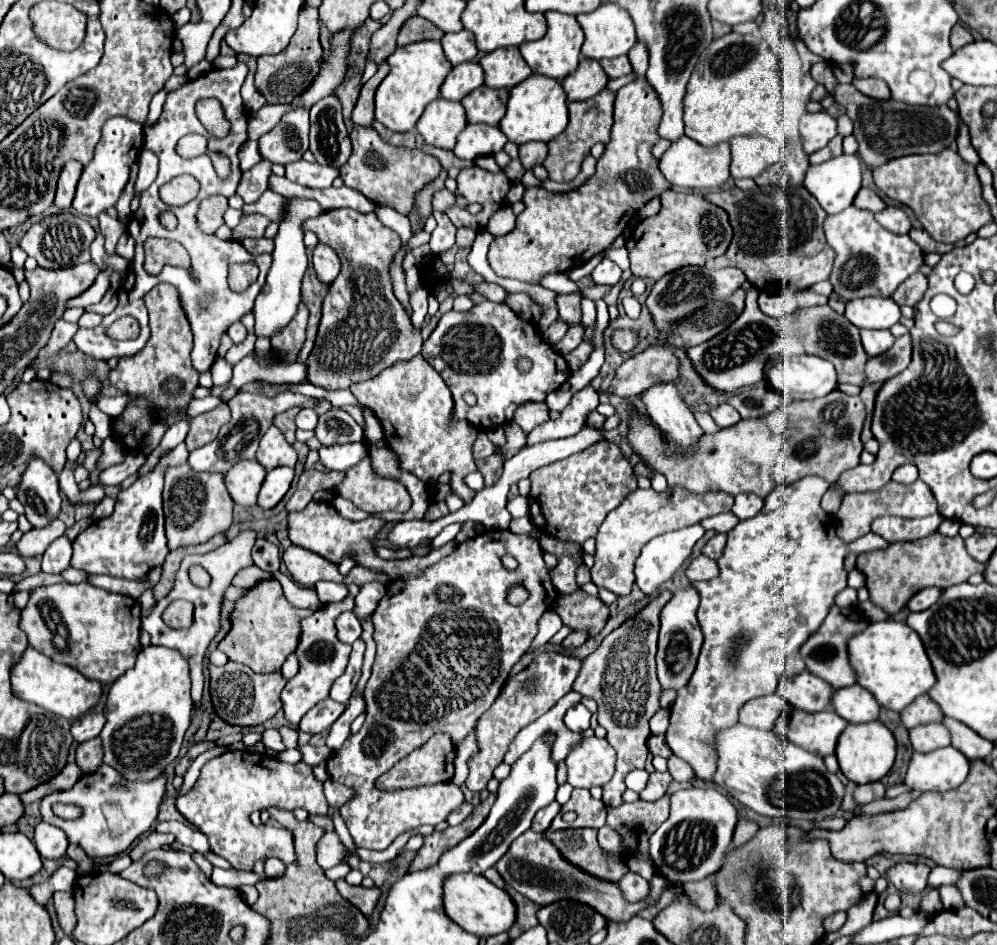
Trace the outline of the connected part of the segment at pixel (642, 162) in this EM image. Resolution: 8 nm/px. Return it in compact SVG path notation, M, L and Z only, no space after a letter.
M635 78L617 90L611 140L597 162L597 172L575 192L553 194L543 186L527 186L525 210L517 216L513 232L499 236L489 246L489 266L497 276L539 282L545 274L567 272L605 252L623 234L631 218L649 200L671 188L651 154L661 122L661 102L645 78Z

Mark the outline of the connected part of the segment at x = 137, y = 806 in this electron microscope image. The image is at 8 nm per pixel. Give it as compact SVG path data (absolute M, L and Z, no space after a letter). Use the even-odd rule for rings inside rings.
M105 764L95 772L79 778L79 782L65 792L55 792L41 800L41 816L45 822L59 826L71 844L81 846L91 858L107 858L123 854L135 838L139 838L153 820L157 818L161 798L165 794L165 776L151 782L129 782L119 776L113 768ZM113 784L127 784L127 788L117 788ZM53 804L77 804L83 808L83 816L77 820L63 820L53 814Z

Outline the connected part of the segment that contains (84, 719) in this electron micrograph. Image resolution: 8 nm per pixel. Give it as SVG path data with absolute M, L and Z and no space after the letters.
M89 712L73 722L71 734L73 734L75 742L85 742L85 740L99 736L103 726L105 726L105 716L101 712Z

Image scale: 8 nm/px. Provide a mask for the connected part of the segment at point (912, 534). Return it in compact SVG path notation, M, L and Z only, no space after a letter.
M933 514L927 518L895 518L895 516L883 516L873 520L871 532L883 536L887 542L907 542L907 540L921 540L923 536L929 536L937 530L943 516Z

